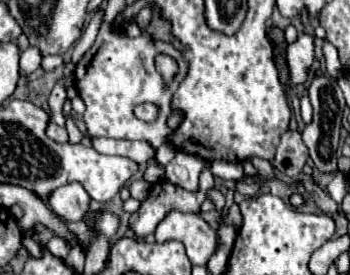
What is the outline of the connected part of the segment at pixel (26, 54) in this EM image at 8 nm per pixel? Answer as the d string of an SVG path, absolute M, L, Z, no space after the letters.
M29 46L27 50L23 50L23 52L21 52L21 62L19 62L21 74L31 74L31 72L35 72L35 70L41 66L41 60L43 60L43 54L41 54L39 48Z

